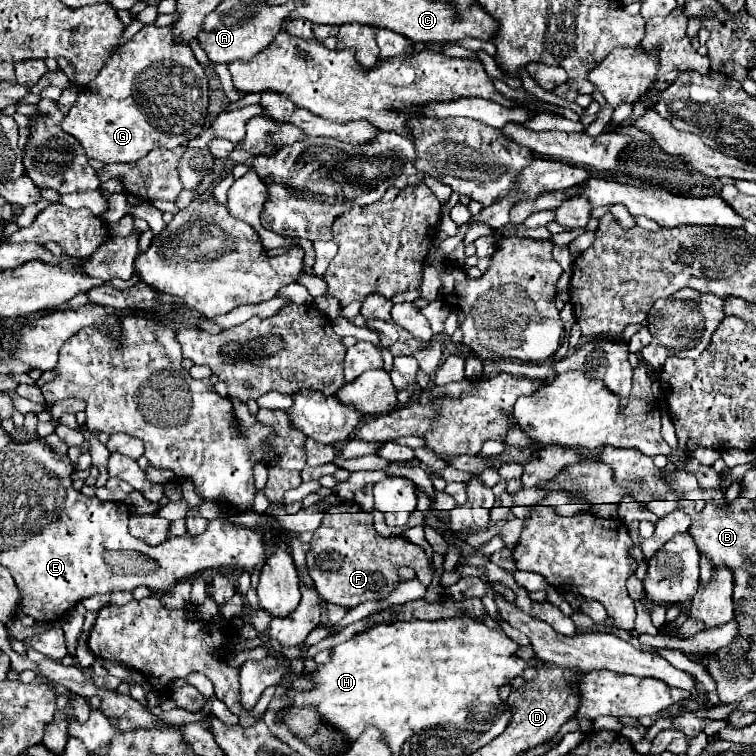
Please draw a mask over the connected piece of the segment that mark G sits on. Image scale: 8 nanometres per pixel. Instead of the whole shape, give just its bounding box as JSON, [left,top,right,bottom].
[62,26,208,162]

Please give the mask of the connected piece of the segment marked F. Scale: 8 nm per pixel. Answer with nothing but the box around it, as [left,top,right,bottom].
[306,504,434,608]

